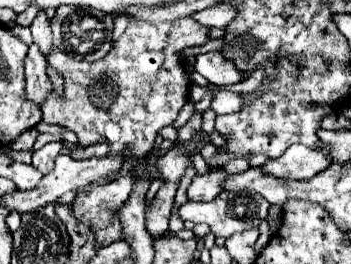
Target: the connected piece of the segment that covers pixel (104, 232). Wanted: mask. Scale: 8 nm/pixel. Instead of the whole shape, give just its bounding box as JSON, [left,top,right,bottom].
[72,173,136,247]

